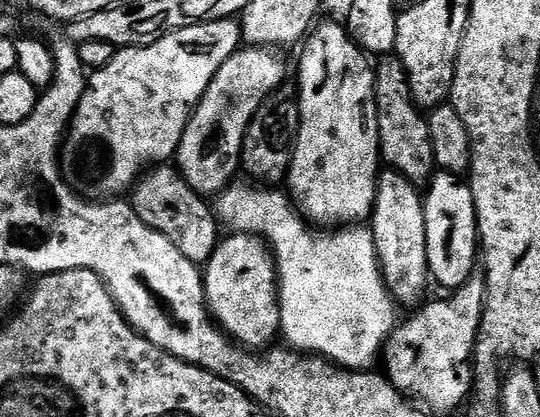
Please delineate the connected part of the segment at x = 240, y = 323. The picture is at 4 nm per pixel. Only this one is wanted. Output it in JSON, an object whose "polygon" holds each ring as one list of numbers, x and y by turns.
{"polygon":[[233,233,228,237,218,242,215,253,204,264,205,305,213,322,232,342,246,349,268,348,281,329,277,264,270,248,258,236]]}

